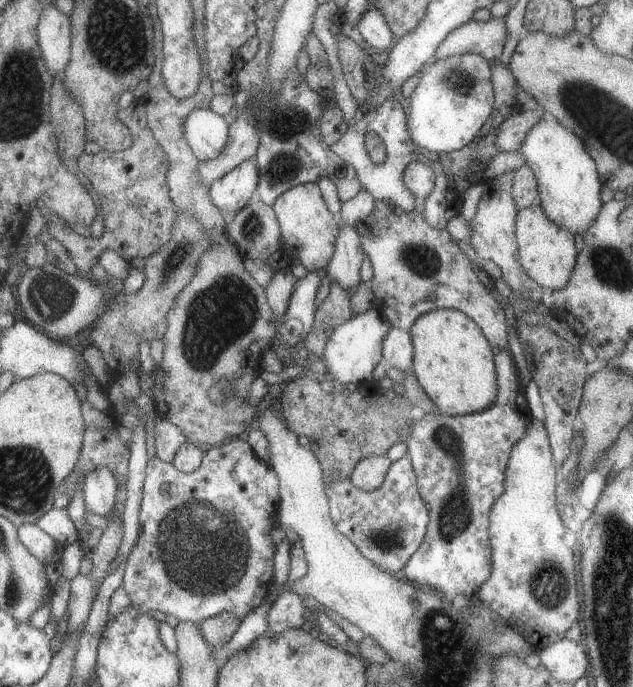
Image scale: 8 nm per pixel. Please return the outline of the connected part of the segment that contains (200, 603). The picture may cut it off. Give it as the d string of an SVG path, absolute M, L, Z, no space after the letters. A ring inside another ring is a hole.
M233 440L221 443L214 447L204 448L201 464L188 474L179 472L173 464L163 462L156 456L149 458L145 467L145 478L142 488L142 500L138 512L139 536L135 538L135 544L129 556L125 558L124 576L121 586L129 596L130 604L137 612L149 612L159 610L163 614L175 616L178 621L193 622L199 624L207 617L217 616L221 612L231 612L239 620L246 616L247 612L257 608L267 594L267 586L271 583L273 574L273 557L275 556L275 545L271 543L270 531L276 526L276 518L279 506L279 482L275 471L270 464L259 460L249 443L245 440Z

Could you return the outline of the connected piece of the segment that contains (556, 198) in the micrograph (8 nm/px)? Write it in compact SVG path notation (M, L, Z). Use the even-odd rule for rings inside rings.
M545 117L527 130L525 140L519 148L524 164L531 168L537 180L540 205L545 216L555 222L559 228L567 230L571 236L585 234L591 222L597 218L603 203L599 200L601 182L595 168L595 162L587 156L583 143L559 121Z

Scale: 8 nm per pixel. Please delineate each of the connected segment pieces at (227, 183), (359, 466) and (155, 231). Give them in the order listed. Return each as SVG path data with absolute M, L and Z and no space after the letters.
M249 157L209 186L211 204L230 216L251 202L259 180L255 157Z
M371 455L362 458L355 464L350 474L351 484L363 492L371 492L379 488L390 464L391 460L386 455Z
M133 98L126 108L117 109L117 118L128 128L131 146L125 151L99 151L94 155L85 152L74 161L74 167L91 182L95 196L101 204L103 232L99 238L85 238L71 228L59 230L57 223L44 224L52 239L63 244L71 258L71 264L81 276L90 277L91 264L105 248L117 252L129 262L132 258L148 257L157 252L169 240L171 227L175 220L176 208L168 198L166 185L167 155L153 138L146 123L143 102Z

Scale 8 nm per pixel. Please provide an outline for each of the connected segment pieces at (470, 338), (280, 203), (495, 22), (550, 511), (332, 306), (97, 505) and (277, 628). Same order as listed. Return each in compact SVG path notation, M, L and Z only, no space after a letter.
M437 309L418 316L408 330L413 346L412 373L435 404L439 414L465 416L485 410L495 402L494 356L479 326L453 309Z
M303 183L282 192L271 205L275 213L283 245L292 258L293 264L301 264L307 272L319 268L326 270L327 263L335 252L337 240L337 220L327 210L316 183Z
M491 17L485 22L469 21L448 32L439 42L432 60L449 56L478 53L489 62L497 59L507 38L504 18Z
M531 418L522 438L511 447L504 472L501 496L495 499L489 511L489 544L491 546L491 574L475 595L489 611L497 612L503 620L520 628L521 636L536 649L563 639L563 633L573 622L579 621L579 600L575 592L575 566L573 554L563 544L565 524L557 506L558 490L561 486L557 466L553 462L545 426L540 420Z
M333 284L328 295L317 306L311 330L300 346L303 346L307 352L314 354L316 358L320 357L323 354L327 337L331 336L337 326L352 317L353 314L349 308L351 295L352 292L349 290L341 290Z
M103 466L87 472L82 484L85 510L109 518L113 511L119 508L116 485L113 474Z
M289 586L278 594L275 602L267 613L268 630L277 634L287 628L300 629L305 614L305 606L302 604L302 597L287 590Z

